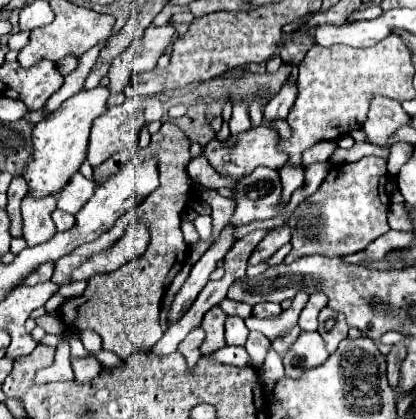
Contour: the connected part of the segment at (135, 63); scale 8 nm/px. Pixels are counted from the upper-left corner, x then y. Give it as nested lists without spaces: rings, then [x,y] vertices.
[[[170,23],[166,25],[150,25],[142,39],[132,41],[126,51],[122,51],[118,57],[114,57],[108,77],[110,77],[110,97],[106,101],[106,107],[114,107],[124,103],[124,87],[132,81],[136,73],[148,71],[156,67],[158,57],[164,53],[168,43],[172,41],[174,27]]]

